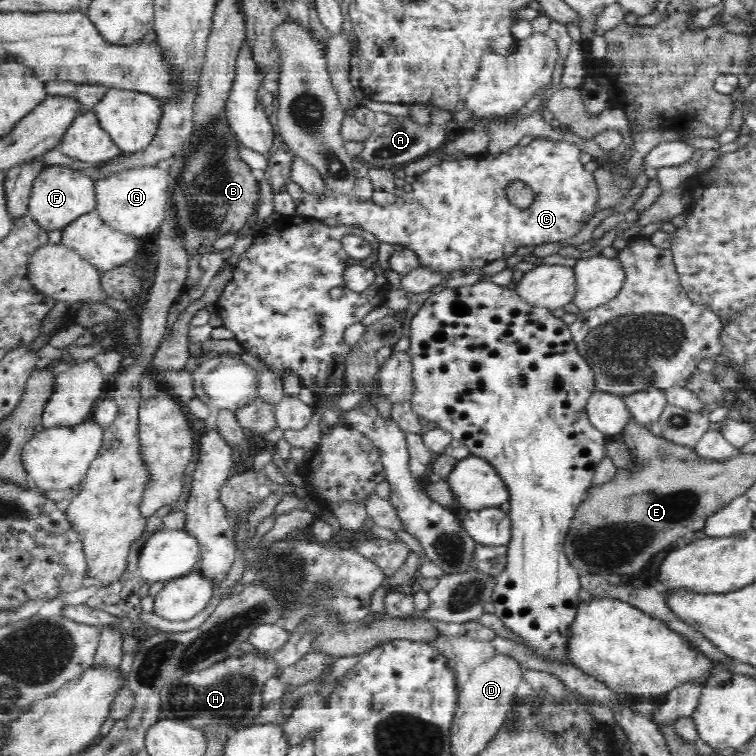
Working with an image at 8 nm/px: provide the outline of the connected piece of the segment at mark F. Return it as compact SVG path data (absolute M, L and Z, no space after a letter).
M46 164L33 180L28 208L27 212L30 212L30 215L49 231L62 230L77 216L96 208L94 178L82 170L72 170L60 164Z

